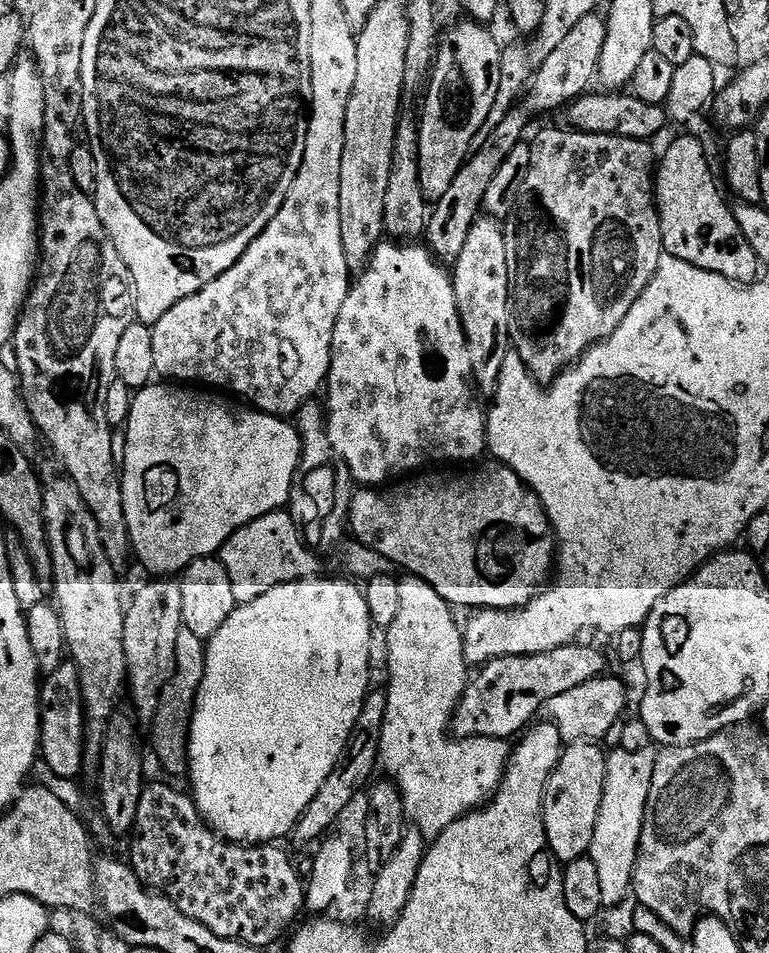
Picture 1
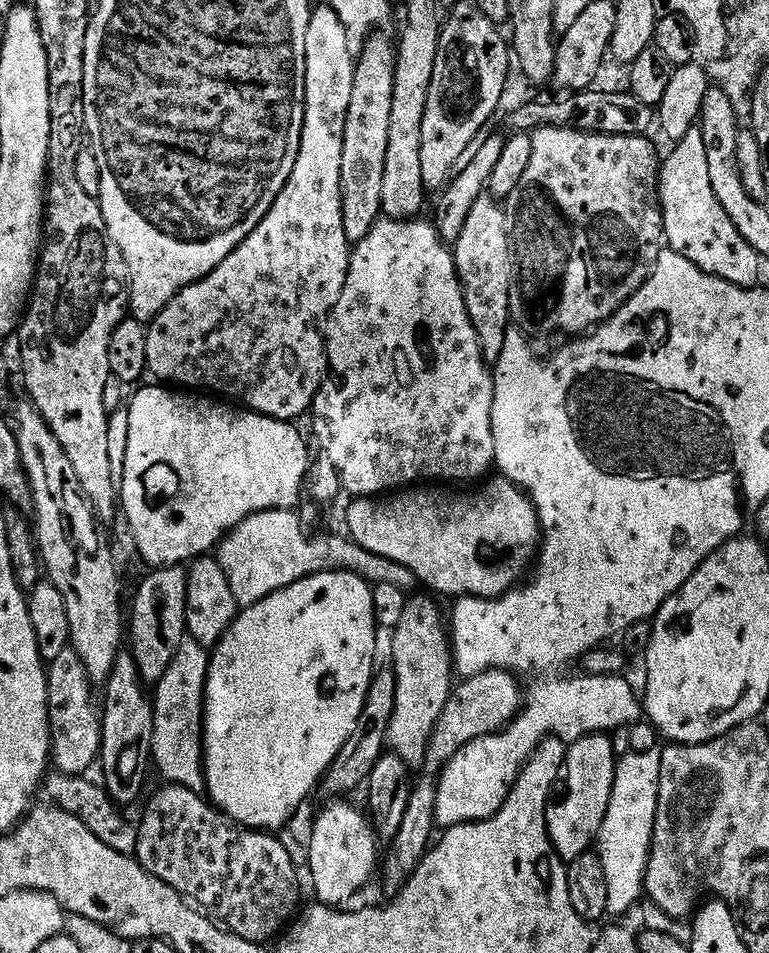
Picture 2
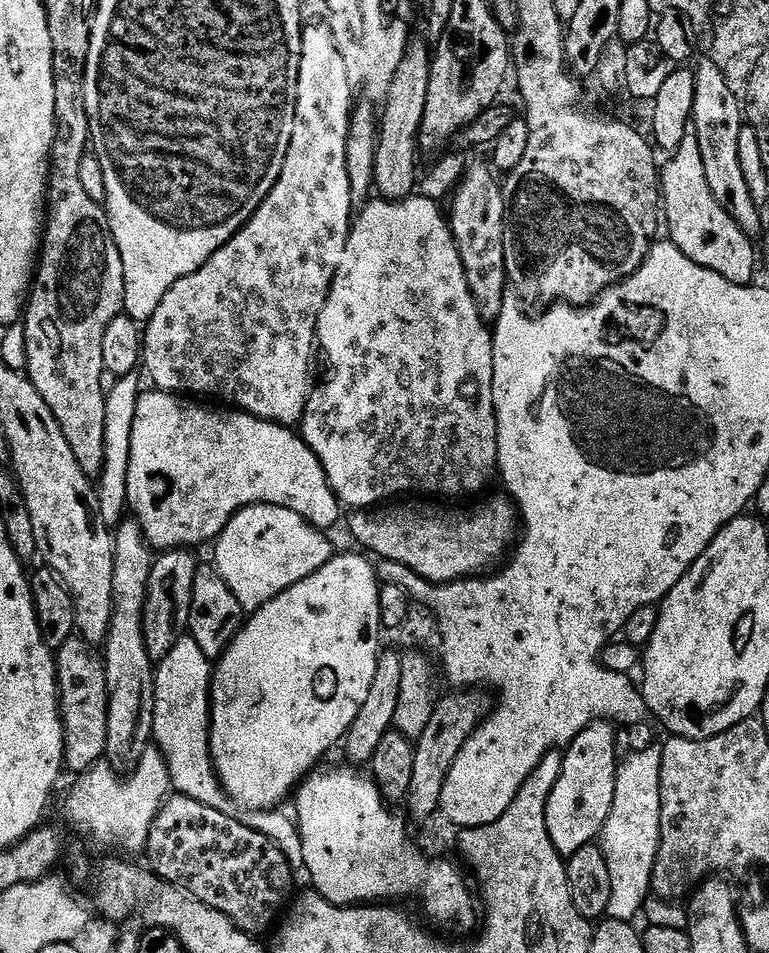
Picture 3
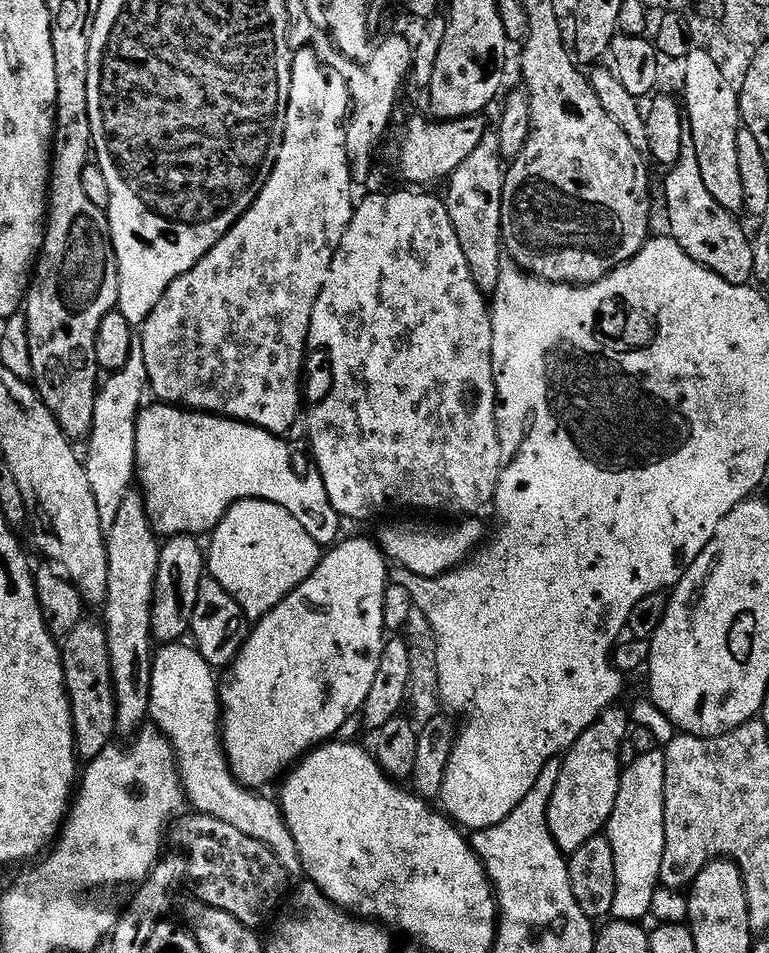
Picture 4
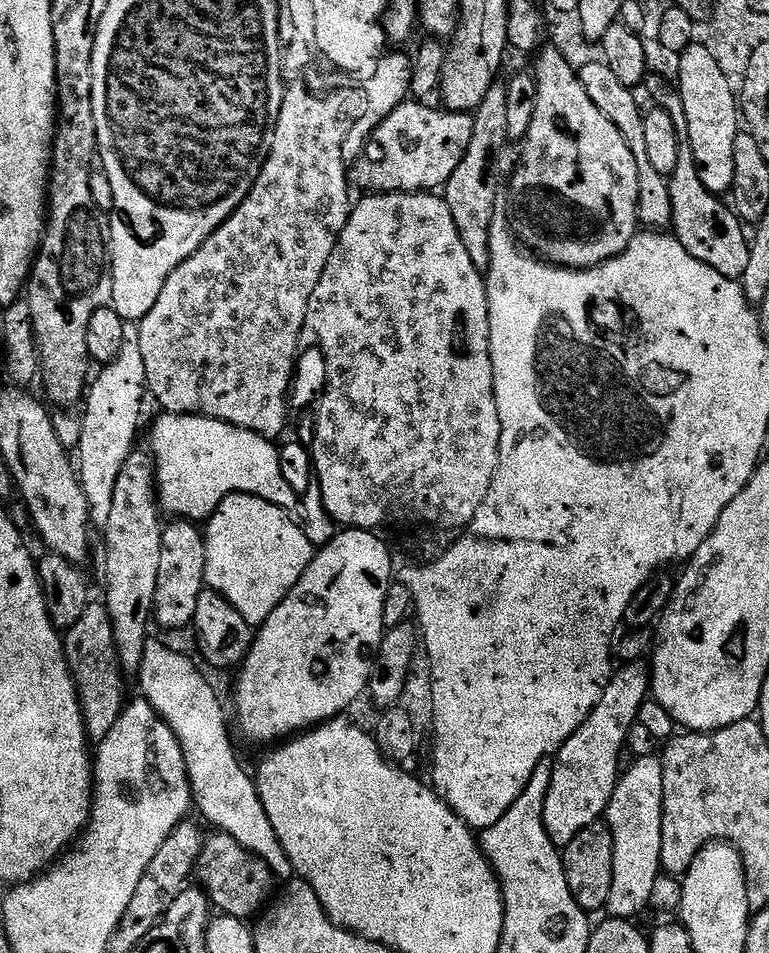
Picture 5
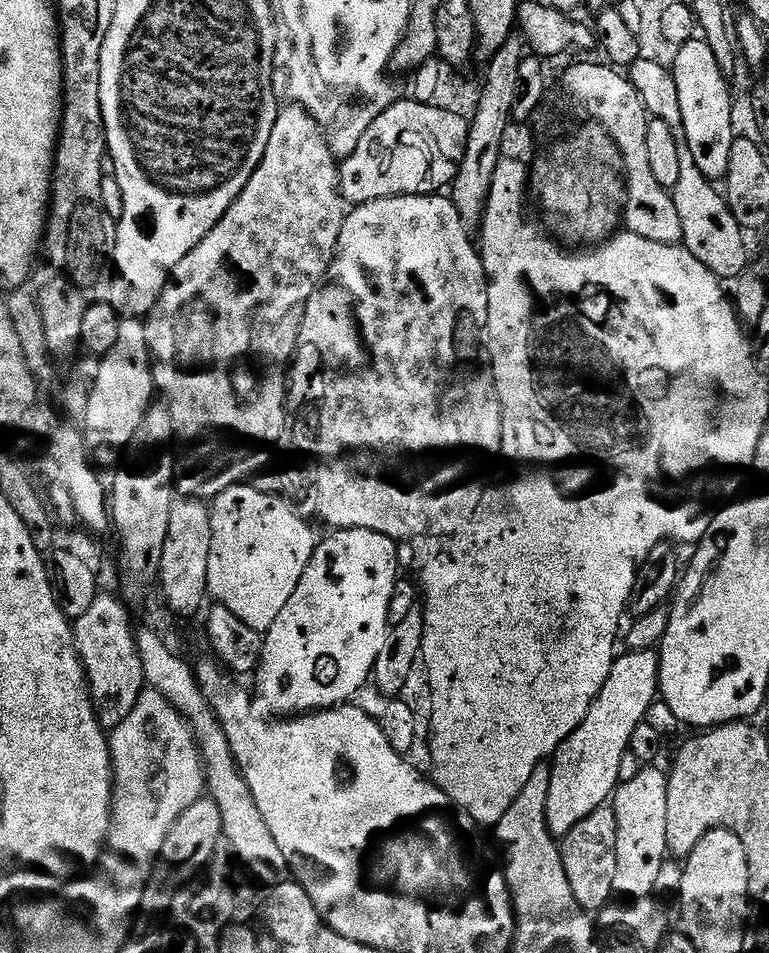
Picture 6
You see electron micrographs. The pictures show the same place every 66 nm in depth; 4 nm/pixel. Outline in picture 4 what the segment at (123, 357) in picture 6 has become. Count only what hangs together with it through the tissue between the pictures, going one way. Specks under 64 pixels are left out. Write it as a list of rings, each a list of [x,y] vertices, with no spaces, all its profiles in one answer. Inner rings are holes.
[[[134,342],[130,346],[130,354],[126,358],[126,362],[121,368],[115,369],[111,373],[112,376],[108,381],[101,383],[99,385],[97,394],[96,394],[96,405],[94,406],[94,422],[92,423],[92,435],[88,437],[86,441],[86,447],[88,447],[88,456],[86,455],[86,467],[88,469],[88,477],[90,478],[90,490],[94,490],[94,502],[98,502],[98,518],[100,519],[100,524],[106,530],[110,526],[114,526],[114,518],[118,518],[118,510],[122,507],[122,502],[130,494],[131,486],[134,484],[134,477],[136,474],[136,418],[140,415],[142,411],[142,405],[145,403],[144,392],[146,396],[146,389],[148,388],[148,375],[146,374],[146,358],[142,354],[142,346],[139,342]]]

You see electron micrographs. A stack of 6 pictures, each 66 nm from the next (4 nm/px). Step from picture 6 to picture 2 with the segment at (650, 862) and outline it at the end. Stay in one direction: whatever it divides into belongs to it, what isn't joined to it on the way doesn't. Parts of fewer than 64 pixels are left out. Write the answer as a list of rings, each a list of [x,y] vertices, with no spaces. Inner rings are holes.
[[[657,747],[649,752],[621,755],[616,762],[614,786],[606,806],[606,816],[594,844],[602,862],[602,874],[606,878],[606,913],[609,917],[624,916],[632,907],[633,911],[645,895],[644,875],[652,853],[660,754],[661,749]]]

